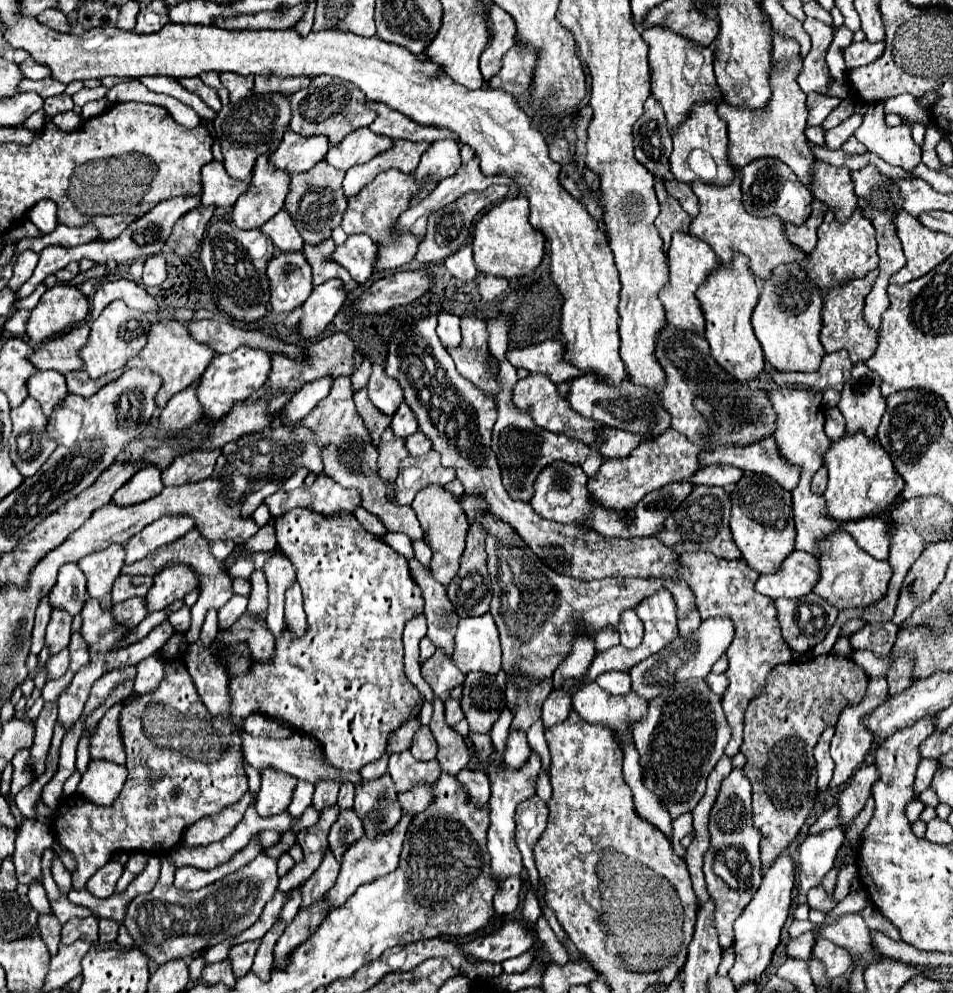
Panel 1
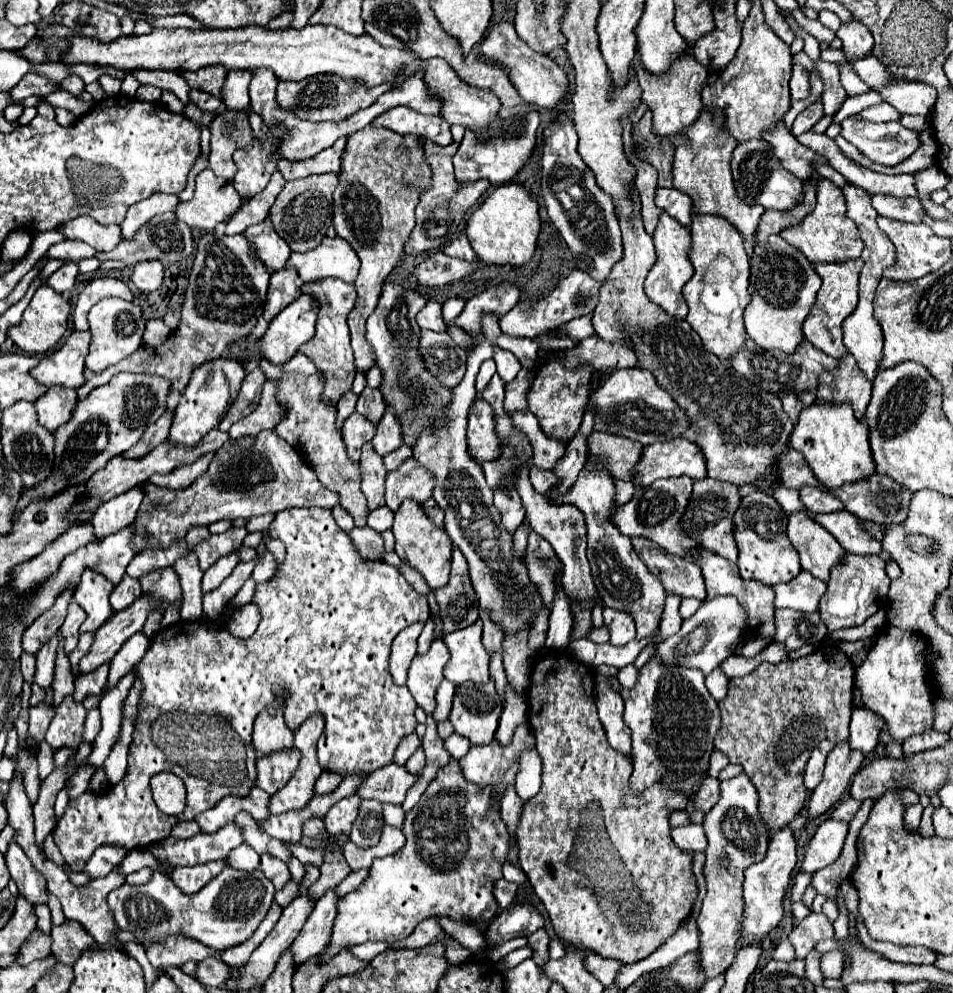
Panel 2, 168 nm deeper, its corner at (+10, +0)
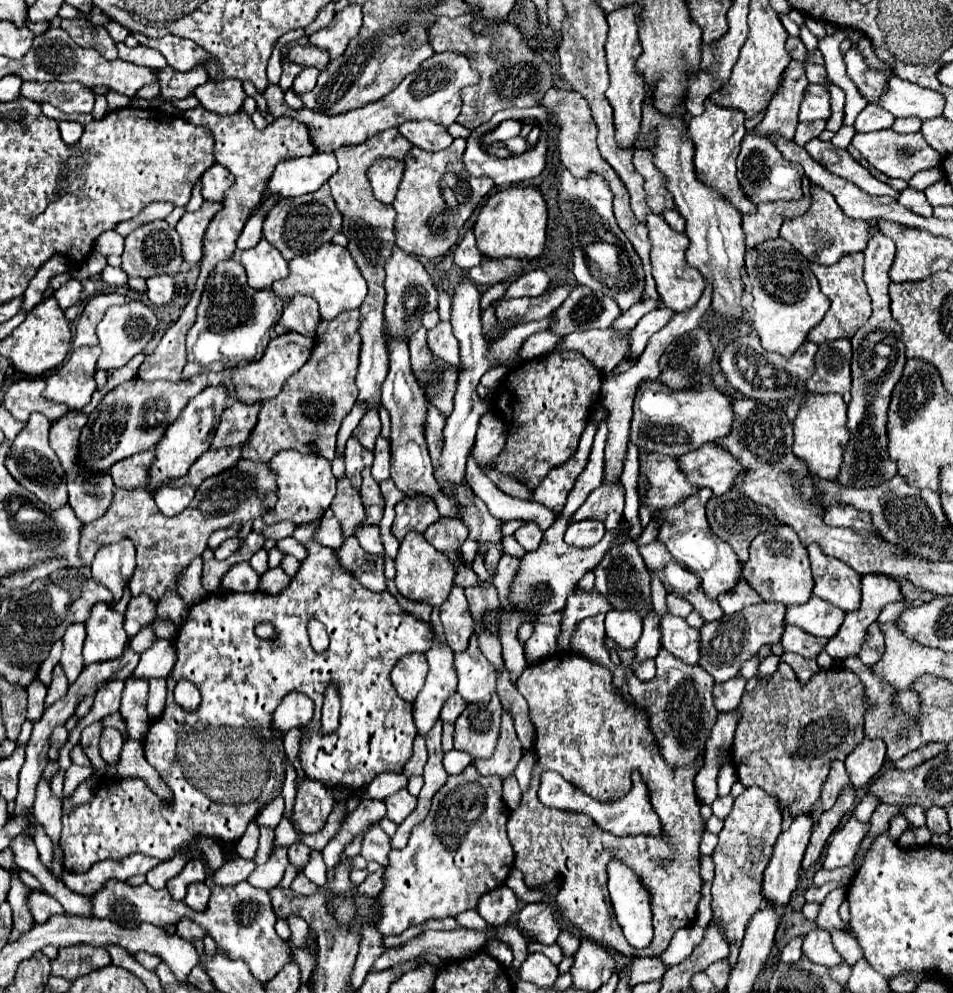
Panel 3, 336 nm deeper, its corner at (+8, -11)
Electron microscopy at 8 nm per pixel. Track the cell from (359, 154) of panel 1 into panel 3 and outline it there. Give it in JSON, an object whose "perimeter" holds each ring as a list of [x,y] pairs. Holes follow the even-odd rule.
{"perimeter":[[[314,154],[294,160],[284,160],[276,166],[274,176],[268,182],[268,194],[278,192],[280,196],[300,196],[316,192],[324,182],[338,170],[334,154]]]}

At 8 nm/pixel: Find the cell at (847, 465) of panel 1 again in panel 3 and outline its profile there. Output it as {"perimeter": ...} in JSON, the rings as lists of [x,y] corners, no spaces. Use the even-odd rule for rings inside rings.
{"perimeter":[[[810,394],[806,402],[800,406],[800,412],[794,420],[794,444],[792,452],[796,458],[804,460],[810,474],[824,478],[824,480],[836,480],[842,468],[844,450],[850,440],[850,428],[846,426],[846,404],[842,396],[836,394]]]}

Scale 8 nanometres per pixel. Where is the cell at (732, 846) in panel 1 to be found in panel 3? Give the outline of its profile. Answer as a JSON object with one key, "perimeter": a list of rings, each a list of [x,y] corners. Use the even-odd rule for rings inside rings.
{"perimeter":[[[750,786],[734,800],[730,814],[724,818],[724,828],[718,834],[718,846],[712,854],[716,862],[712,880],[712,916],[716,928],[724,934],[730,946],[726,958],[730,968],[736,962],[736,952],[740,952],[740,940],[744,938],[748,922],[764,902],[760,896],[760,876],[768,866],[780,830],[782,814],[780,808],[776,808],[776,798],[768,796],[762,788]]]}

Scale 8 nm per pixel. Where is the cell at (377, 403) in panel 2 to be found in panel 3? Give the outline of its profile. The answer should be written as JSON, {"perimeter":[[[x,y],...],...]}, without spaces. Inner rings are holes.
{"perimeter":[[[372,408],[372,410],[368,410],[368,412],[364,414],[364,418],[360,420],[358,428],[354,430],[354,436],[362,442],[364,448],[372,450],[372,448],[374,448],[374,442],[376,442],[376,438],[378,438],[378,434],[380,434],[380,418],[378,418],[378,410]]]}

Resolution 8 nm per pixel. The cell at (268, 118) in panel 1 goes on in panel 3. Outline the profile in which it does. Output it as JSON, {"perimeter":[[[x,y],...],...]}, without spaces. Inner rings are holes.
{"perimeter":[[[214,164],[202,174],[200,182],[202,182],[202,196],[206,200],[222,200],[226,190],[234,184],[234,176],[224,166]]]}

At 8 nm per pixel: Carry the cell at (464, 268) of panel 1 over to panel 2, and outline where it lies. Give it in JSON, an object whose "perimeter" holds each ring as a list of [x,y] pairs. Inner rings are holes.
{"perimeter":[[[462,235],[462,237],[454,239],[454,241],[444,249],[444,253],[446,253],[446,255],[450,255],[450,257],[468,259],[468,261],[474,261],[474,259],[476,259],[476,255],[474,255],[474,251],[472,251],[470,241],[468,241],[468,237],[466,237],[466,235]]]}

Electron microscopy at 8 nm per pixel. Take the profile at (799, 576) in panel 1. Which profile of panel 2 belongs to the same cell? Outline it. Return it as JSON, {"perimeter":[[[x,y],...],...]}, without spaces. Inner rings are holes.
{"perimeter":[[[800,573],[794,581],[774,585],[776,601],[774,605],[778,609],[788,607],[800,613],[814,613],[818,611],[820,599],[826,593],[826,583],[814,579],[810,573]]]}

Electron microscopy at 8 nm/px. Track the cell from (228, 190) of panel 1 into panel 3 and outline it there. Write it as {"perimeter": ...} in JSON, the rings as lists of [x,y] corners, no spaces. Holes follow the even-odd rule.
{"perimeter":[[[206,200],[200,210],[186,212],[176,224],[176,230],[182,238],[182,252],[186,262],[200,262],[206,228],[220,210],[222,210],[222,202]]]}

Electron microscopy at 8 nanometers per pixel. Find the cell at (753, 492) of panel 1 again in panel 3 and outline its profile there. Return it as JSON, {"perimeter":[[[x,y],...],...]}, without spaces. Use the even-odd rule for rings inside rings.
{"perimeter":[[[768,526],[750,544],[750,558],[742,566],[746,582],[762,596],[762,600],[780,604],[804,604],[812,596],[812,574],[806,546],[798,540],[790,526]]]}

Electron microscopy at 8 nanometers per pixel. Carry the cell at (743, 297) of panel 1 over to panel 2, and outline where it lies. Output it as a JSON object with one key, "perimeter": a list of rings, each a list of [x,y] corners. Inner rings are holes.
{"perimeter":[[[692,209],[692,249],[688,253],[696,273],[694,277],[684,285],[684,297],[690,307],[686,321],[692,325],[692,329],[702,337],[704,347],[710,349],[716,357],[728,359],[744,345],[744,309],[750,303],[748,293],[748,255],[742,243],[740,233],[730,225],[730,221],[722,221],[720,217],[700,215]]]}

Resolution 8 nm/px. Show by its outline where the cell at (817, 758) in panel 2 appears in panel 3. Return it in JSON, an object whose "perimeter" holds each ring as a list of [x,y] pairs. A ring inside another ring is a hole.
{"perimeter":[[[834,760],[832,766],[830,766],[830,774],[822,786],[822,796],[820,796],[820,804],[822,804],[822,810],[828,810],[832,808],[832,802],[836,802],[836,796],[840,794],[842,786],[846,786],[850,780],[848,780],[848,772],[844,768],[844,762],[842,760]]]}

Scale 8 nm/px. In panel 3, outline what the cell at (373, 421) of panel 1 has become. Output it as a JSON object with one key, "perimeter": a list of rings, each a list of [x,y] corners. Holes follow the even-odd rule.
{"perimeter":[[[350,436],[350,440],[346,442],[346,450],[344,450],[344,462],[346,462],[346,476],[352,480],[352,484],[356,488],[360,488],[362,484],[362,468],[372,464],[374,454],[368,452],[354,436]]]}

